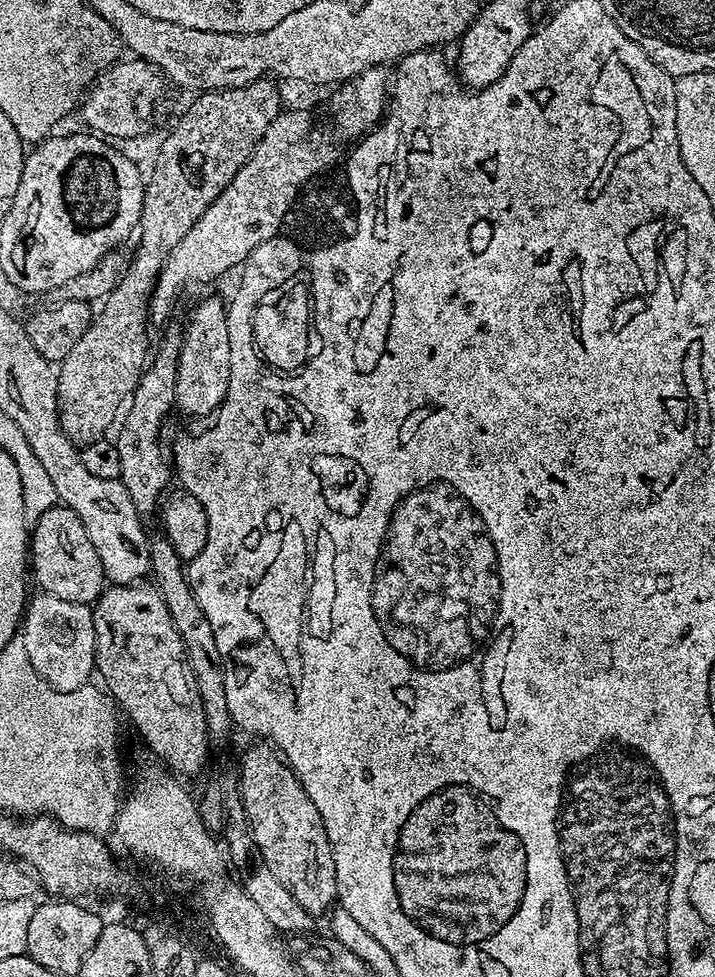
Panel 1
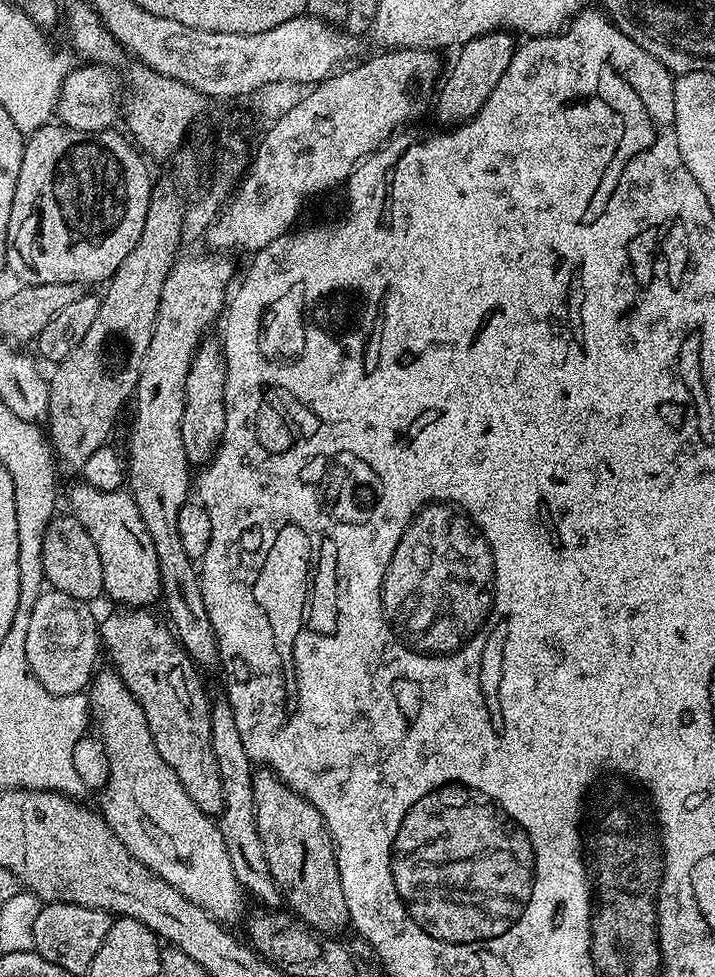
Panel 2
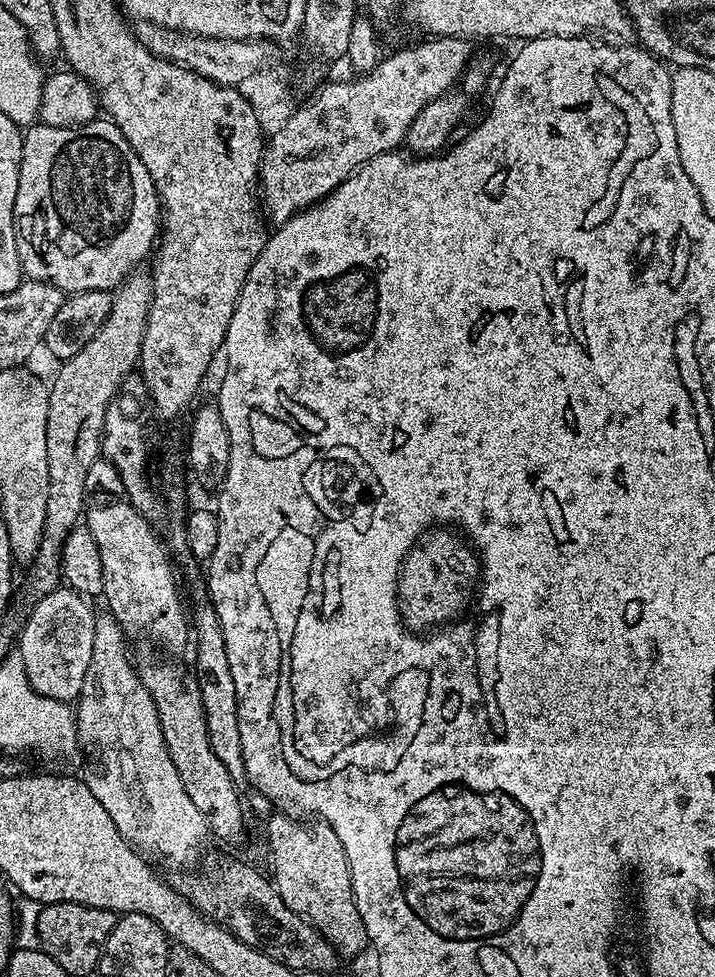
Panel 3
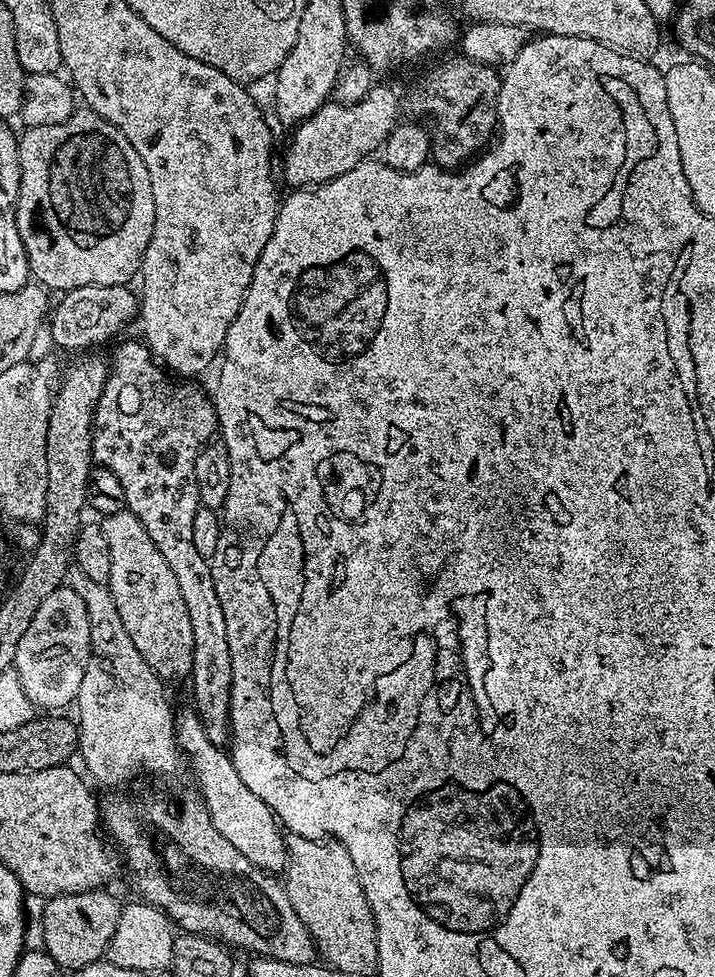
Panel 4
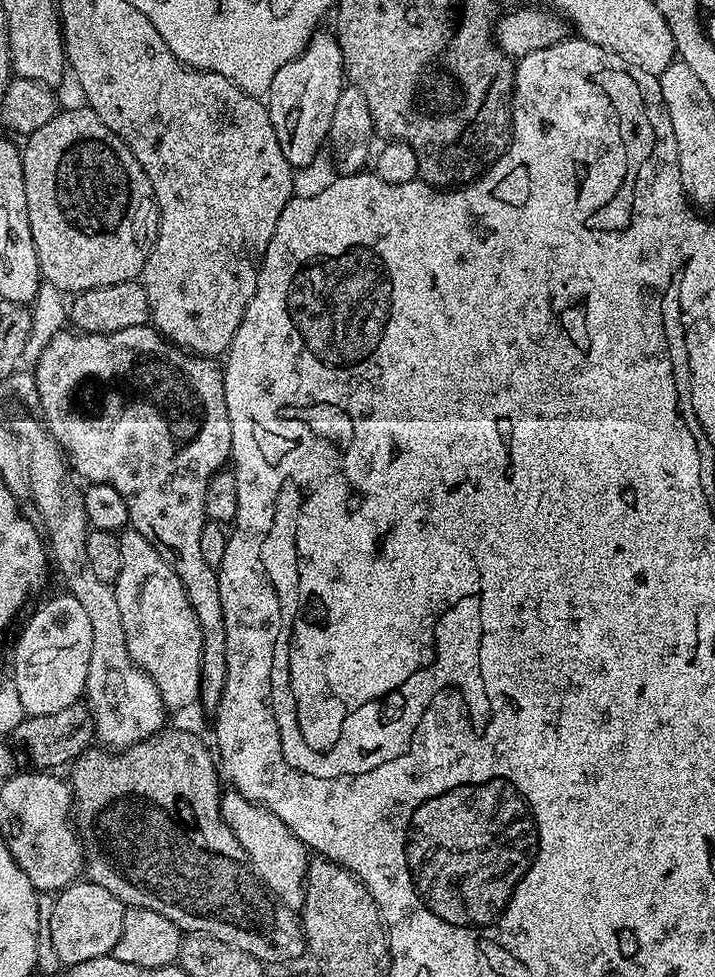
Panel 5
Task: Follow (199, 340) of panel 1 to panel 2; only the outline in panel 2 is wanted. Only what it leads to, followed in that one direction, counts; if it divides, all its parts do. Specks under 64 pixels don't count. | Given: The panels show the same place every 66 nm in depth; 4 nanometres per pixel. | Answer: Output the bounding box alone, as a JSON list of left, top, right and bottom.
[182,338,228,466]

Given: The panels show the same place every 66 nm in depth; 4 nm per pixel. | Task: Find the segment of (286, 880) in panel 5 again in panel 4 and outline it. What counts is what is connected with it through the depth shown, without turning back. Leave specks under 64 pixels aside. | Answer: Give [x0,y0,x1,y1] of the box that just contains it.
[176,711,288,874]

